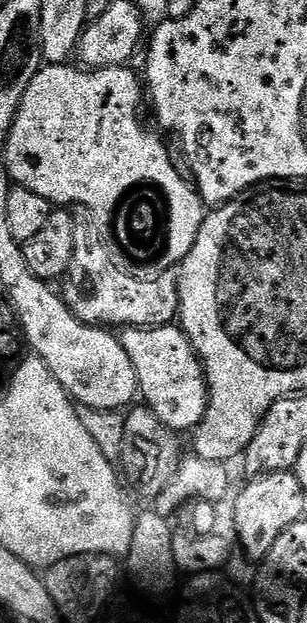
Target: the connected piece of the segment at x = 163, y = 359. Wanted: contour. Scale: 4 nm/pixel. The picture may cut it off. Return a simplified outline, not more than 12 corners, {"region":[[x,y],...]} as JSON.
{"region":[[179,325],[119,340],[139,397],[173,432],[208,407],[200,357]]}

